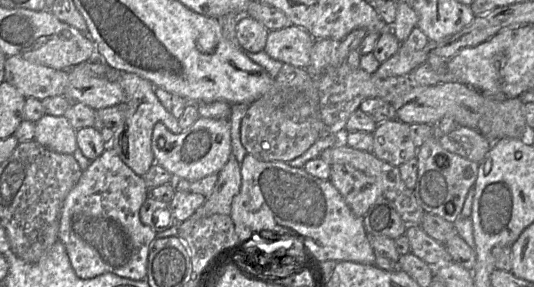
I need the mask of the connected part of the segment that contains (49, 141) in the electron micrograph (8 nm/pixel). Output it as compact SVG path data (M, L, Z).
M45 114L35 124L34 140L54 152L73 154L78 148L76 131L65 116Z

